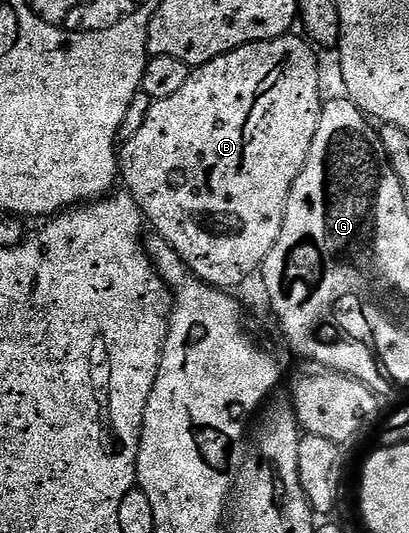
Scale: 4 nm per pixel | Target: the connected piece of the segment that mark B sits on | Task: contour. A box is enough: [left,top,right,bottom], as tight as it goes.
[122,33,320,291]

